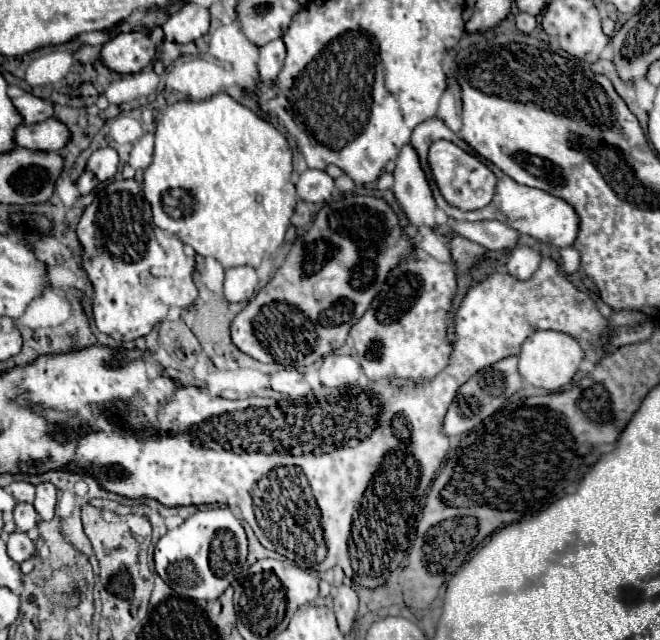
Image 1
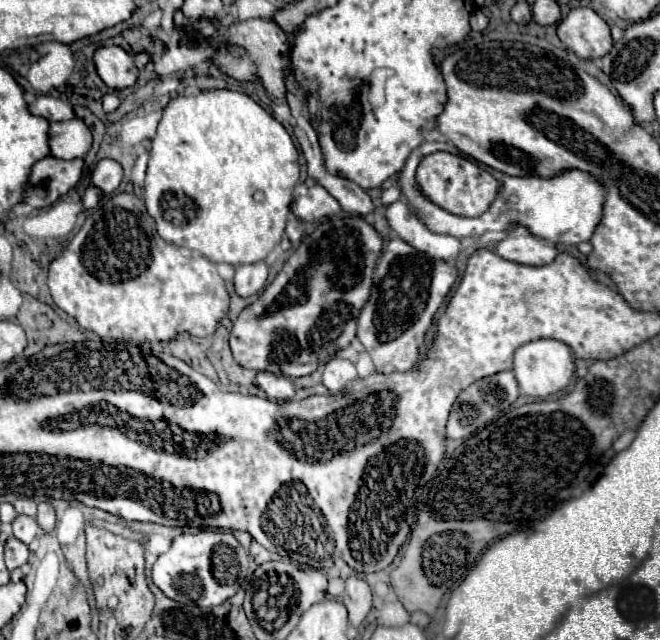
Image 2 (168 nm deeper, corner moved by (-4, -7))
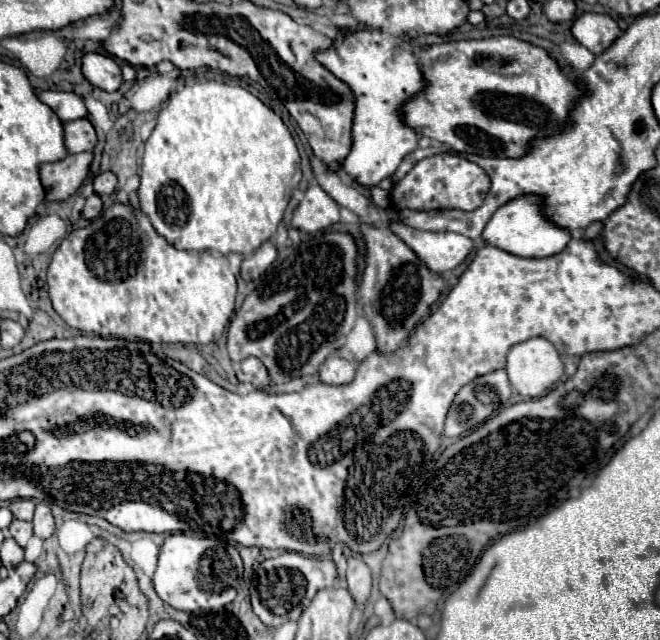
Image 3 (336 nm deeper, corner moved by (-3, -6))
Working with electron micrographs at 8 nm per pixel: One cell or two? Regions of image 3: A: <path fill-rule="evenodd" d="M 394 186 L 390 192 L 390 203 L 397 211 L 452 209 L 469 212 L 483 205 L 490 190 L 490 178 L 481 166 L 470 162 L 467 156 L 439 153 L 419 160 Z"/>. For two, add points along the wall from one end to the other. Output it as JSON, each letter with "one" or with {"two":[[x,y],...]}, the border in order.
{"A":"one"}

